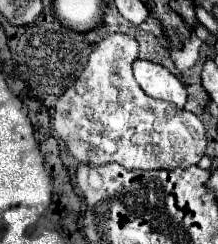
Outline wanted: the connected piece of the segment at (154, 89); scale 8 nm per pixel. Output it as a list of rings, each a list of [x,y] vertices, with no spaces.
[[[135,60],[133,62],[133,74],[135,74],[137,84],[149,96],[173,102],[177,108],[185,106],[187,92],[183,88],[183,84],[179,82],[179,78],[175,74],[171,74],[161,64],[147,62],[147,60]]]

